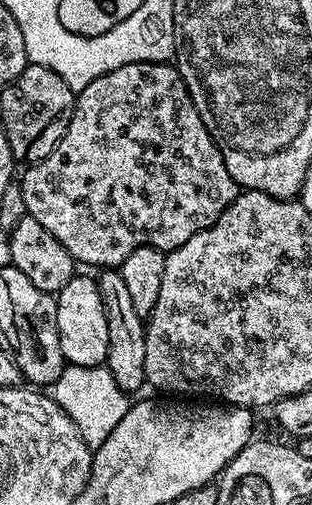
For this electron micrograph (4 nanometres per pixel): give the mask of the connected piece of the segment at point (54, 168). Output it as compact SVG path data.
M135 62L134 64L122 64L122 68L114 68L98 80L90 80L86 88L82 88L75 95L72 109L67 115L68 127L64 135L56 142L56 147L45 158L40 158L28 171L24 178L19 179L22 188L22 200L26 200L28 209L27 217L38 220L66 252L70 252L73 263L84 266L96 266L95 268L118 268L134 248L153 246L165 252L177 250L190 236L210 228L226 212L226 208L235 199L238 193L236 181L226 172L226 160L222 160L222 152L212 141L206 124L202 124L202 116L198 116L198 108L194 108L194 100L190 100L190 92L182 80L182 76L176 70L175 65L166 62Z

